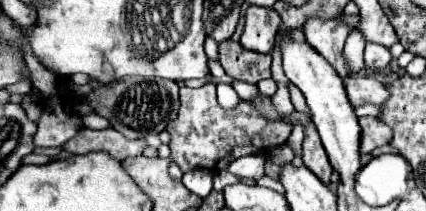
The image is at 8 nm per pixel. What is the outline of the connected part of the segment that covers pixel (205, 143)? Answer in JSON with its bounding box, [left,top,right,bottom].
[166,44,294,172]

